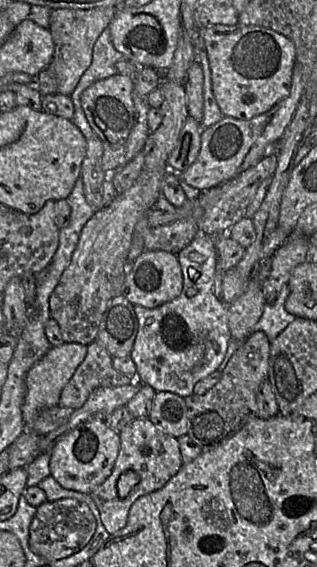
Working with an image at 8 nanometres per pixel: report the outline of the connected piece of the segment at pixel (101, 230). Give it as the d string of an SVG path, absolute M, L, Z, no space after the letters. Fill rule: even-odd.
M163 80L160 89L164 96L159 107L163 118L160 126L149 133L141 151L144 166L140 175L128 190L96 210L86 222L71 261L49 297L50 318L59 325L64 343L88 345L95 341L108 302L123 293L125 275L130 265L128 255L136 225L160 196L167 159L189 117L184 84Z

